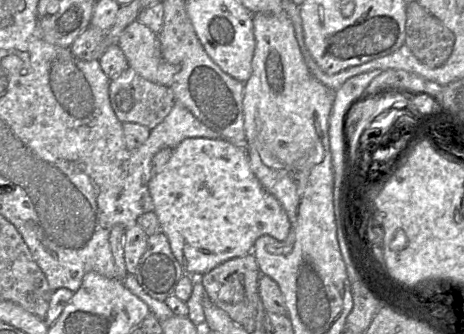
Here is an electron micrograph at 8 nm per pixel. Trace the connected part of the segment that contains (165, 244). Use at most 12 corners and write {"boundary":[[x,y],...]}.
{"boundary":[[167,236],[148,237],[135,276],[165,301],[185,274]]}

